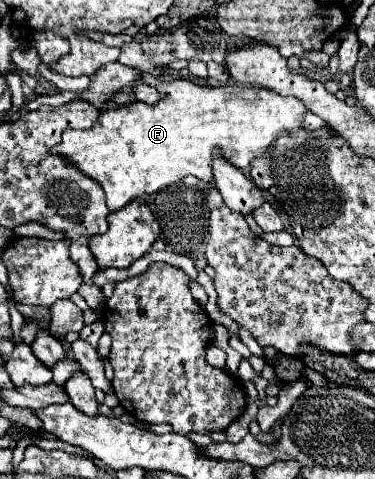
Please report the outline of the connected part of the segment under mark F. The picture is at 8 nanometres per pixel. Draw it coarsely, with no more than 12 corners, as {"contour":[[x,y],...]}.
{"contour":[[187,79],[163,99],[101,109],[59,151],[109,211],[187,175],[215,147],[251,179],[297,97]]}

